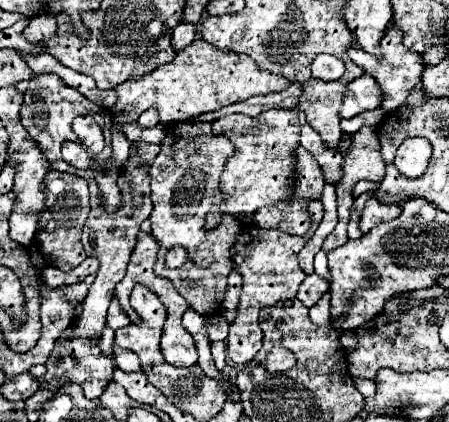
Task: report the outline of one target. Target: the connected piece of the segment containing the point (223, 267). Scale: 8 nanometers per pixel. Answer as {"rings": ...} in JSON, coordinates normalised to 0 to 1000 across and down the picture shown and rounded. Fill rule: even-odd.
{"rings":[[[441,284],[423,294],[379,294],[370,303],[370,327],[361,336],[361,360],[347,370],[334,393],[334,436],[339,436],[339,479],[343,498],[334,507],[339,559],[356,578],[352,616],[343,626],[343,649],[379,664],[388,678],[405,678],[405,697],[419,692],[414,668],[437,668],[454,659],[508,654],[517,645],[517,621],[508,621],[508,583],[526,573],[539,536],[526,521],[526,536],[486,536],[481,545],[454,545],[459,502],[472,488],[494,483],[490,455],[490,412],[499,403],[503,374],[517,365],[517,341],[503,322],[477,322],[468,332],[445,332],[468,322],[472,294],[450,294]],[[388,578],[401,578],[419,592],[419,621],[396,640],[365,635],[365,602]]]}

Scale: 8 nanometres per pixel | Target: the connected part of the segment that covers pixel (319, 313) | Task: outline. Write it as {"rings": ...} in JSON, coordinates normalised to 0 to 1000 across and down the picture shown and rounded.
{"rings":[[[722,697],[695,730],[690,730],[690,754],[699,768],[731,768],[731,735],[735,735],[735,697]]]}

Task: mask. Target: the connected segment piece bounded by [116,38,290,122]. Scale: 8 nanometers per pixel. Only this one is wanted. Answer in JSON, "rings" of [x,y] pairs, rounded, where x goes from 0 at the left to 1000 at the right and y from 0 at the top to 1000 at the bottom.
{"rings":[[[441,90],[419,114],[401,118],[379,152],[347,161],[343,175],[325,175],[321,185],[303,185],[294,194],[258,204],[263,284],[307,284],[307,275],[330,256],[347,256],[356,265],[361,289],[423,284],[454,265],[526,246],[575,223],[628,218],[641,204],[641,185],[584,166],[561,137],[526,123],[494,123],[481,109]]]}

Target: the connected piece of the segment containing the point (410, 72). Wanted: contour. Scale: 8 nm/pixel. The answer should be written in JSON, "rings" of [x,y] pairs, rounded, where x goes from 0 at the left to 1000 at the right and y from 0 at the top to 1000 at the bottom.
{"rings":[[[864,71],[860,76],[860,85],[851,90],[849,135],[829,133],[791,114],[775,114],[773,126],[786,147],[811,161],[820,175],[829,175],[837,185],[837,194],[846,199],[855,218],[851,256],[860,270],[878,265],[882,256],[891,256],[900,246],[900,237],[909,232],[913,213],[935,194],[935,175],[944,166],[940,128],[927,128],[927,123],[900,114],[900,104],[895,104],[895,76],[891,71]]]}

